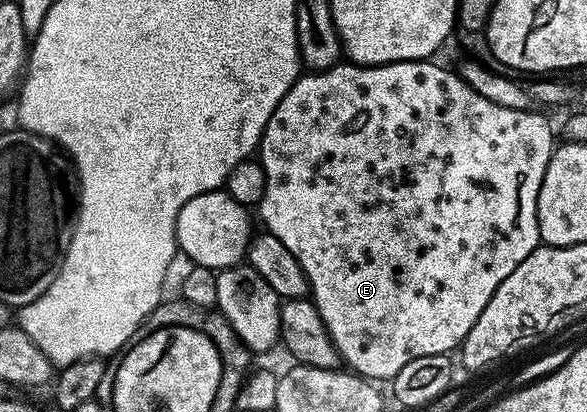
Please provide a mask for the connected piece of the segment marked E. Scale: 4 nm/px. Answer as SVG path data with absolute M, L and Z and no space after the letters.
M401 60L395 64L371 64L367 66L353 62L339 62L333 68L323 72L299 75L298 81L288 90L288 94L284 94L284 98L280 98L280 106L276 106L272 118L268 118L268 126L264 130L260 145L260 163L266 175L264 198L260 205L262 220L266 223L263 224L265 231L280 238L280 242L284 242L284 246L290 251L292 258L296 258L296 262L300 262L306 280L310 284L309 295L312 297L316 310L336 346L341 363L349 371L371 382L393 381L394 376L400 374L400 370L404 370L404 366L408 366L408 362L412 362L412 358L445 356L453 353L453 348L455 351L461 345L468 330L472 330L472 326L476 326L476 318L480 318L484 306L488 306L488 298L492 298L492 294L496 294L496 286L500 286L500 282L504 282L504 278L508 278L508 274L512 274L512 270L516 270L516 266L520 266L520 262L524 262L524 258L528 258L528 254L532 254L532 250L539 247L540 244L538 195L540 194L540 186L544 182L544 170L548 170L550 155L554 153L556 147L556 139L554 140L554 132L550 129L549 122L541 116L538 110L508 110L508 106L496 106L496 102L488 102L488 98L476 94L476 90L472 90L472 86L468 86L468 82L464 82L457 71L450 69L449 72L448 69L441 68L440 65L434 63L430 60Z

